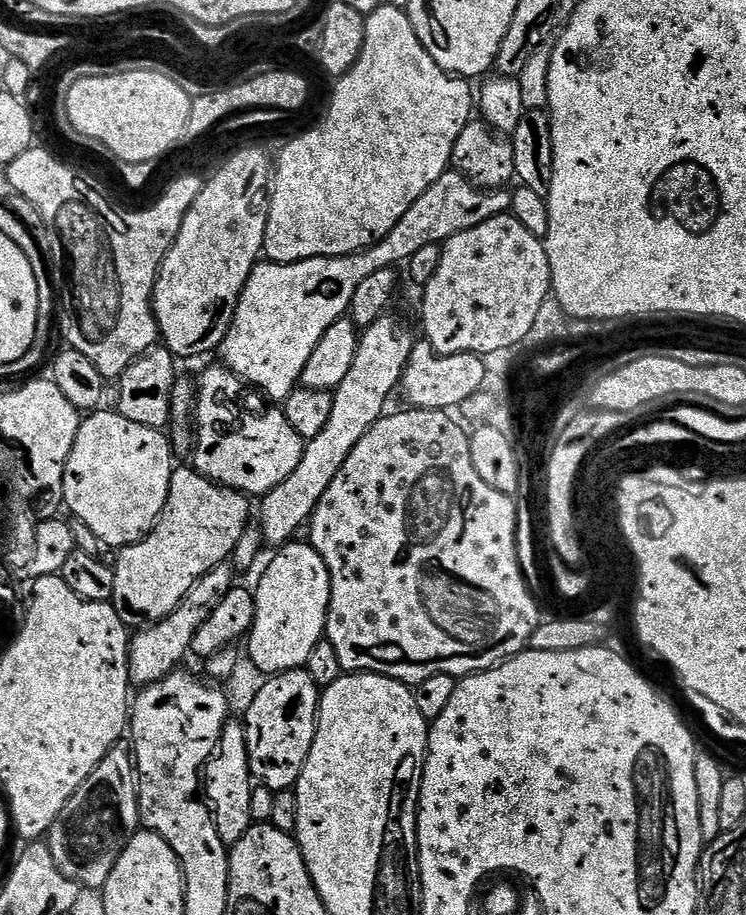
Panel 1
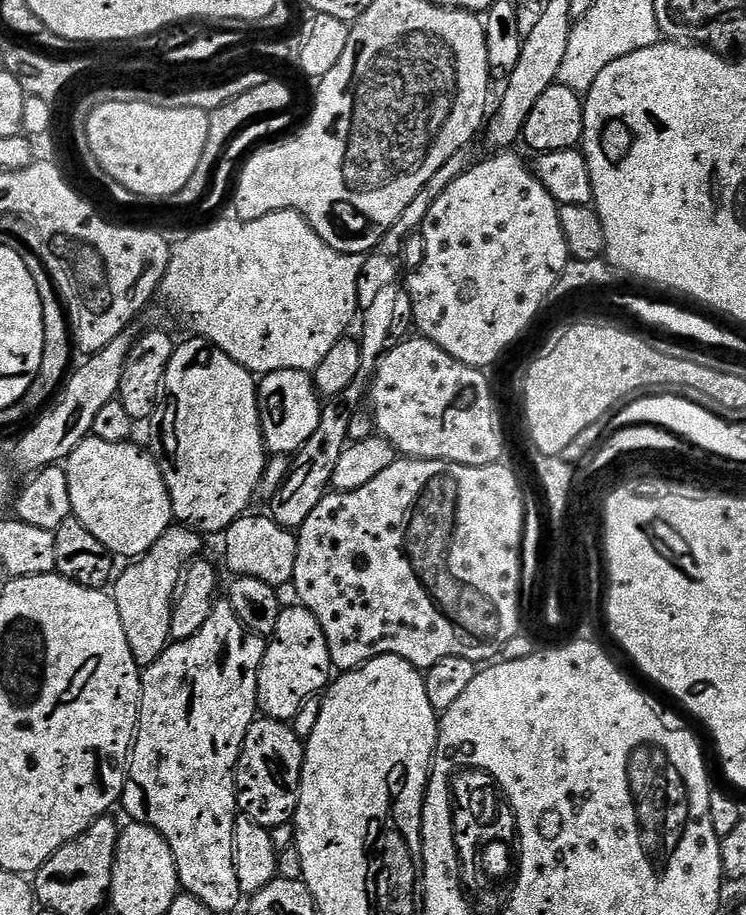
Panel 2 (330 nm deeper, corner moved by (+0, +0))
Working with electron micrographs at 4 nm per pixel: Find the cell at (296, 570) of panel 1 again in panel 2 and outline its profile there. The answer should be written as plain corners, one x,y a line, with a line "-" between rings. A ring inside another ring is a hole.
303,606
281,607
278,626
267,641
258,674
256,702
269,720
291,722
306,698
323,693
334,676
326,634
314,614

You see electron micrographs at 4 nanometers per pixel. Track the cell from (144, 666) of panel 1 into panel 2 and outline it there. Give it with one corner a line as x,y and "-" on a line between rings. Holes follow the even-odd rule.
252,515
240,516
228,527
228,531
223,533
224,560
228,563
233,577
258,578
269,584
271,588
283,589
283,584
291,585
294,562
298,558
297,533
284,528
278,521
272,519
271,515

